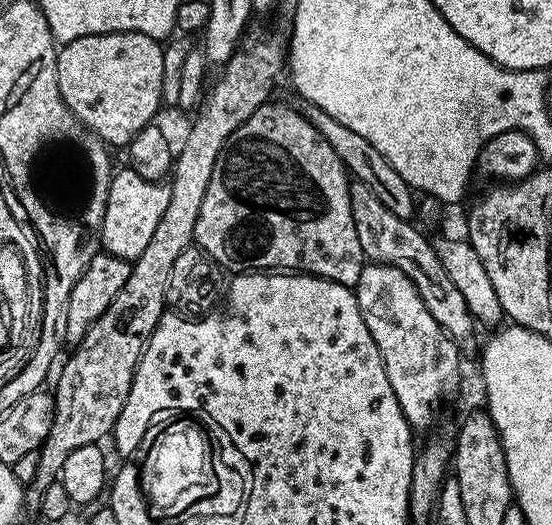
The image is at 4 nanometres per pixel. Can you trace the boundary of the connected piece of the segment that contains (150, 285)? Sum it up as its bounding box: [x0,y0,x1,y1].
[25,38,285,505]

